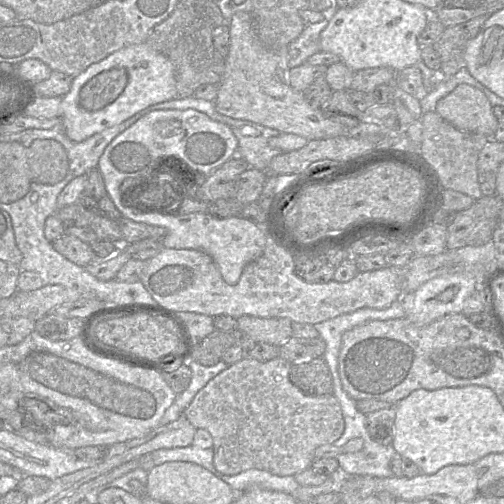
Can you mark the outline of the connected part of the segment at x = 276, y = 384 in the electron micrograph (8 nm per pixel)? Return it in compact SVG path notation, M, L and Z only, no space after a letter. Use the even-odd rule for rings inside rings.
M250 357L229 365L200 389L183 411L196 428L206 429L213 438L213 463L226 475L236 475L249 469L259 469L278 476L294 476L311 467L317 447L333 444L342 435L345 422L338 399L333 394L309 396L289 378L291 363L276 357L258 361Z

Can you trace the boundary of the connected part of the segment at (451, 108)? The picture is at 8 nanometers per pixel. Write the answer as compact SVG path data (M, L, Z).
M468 84L457 85L440 99L436 112L454 127L493 138L498 119L487 96Z

